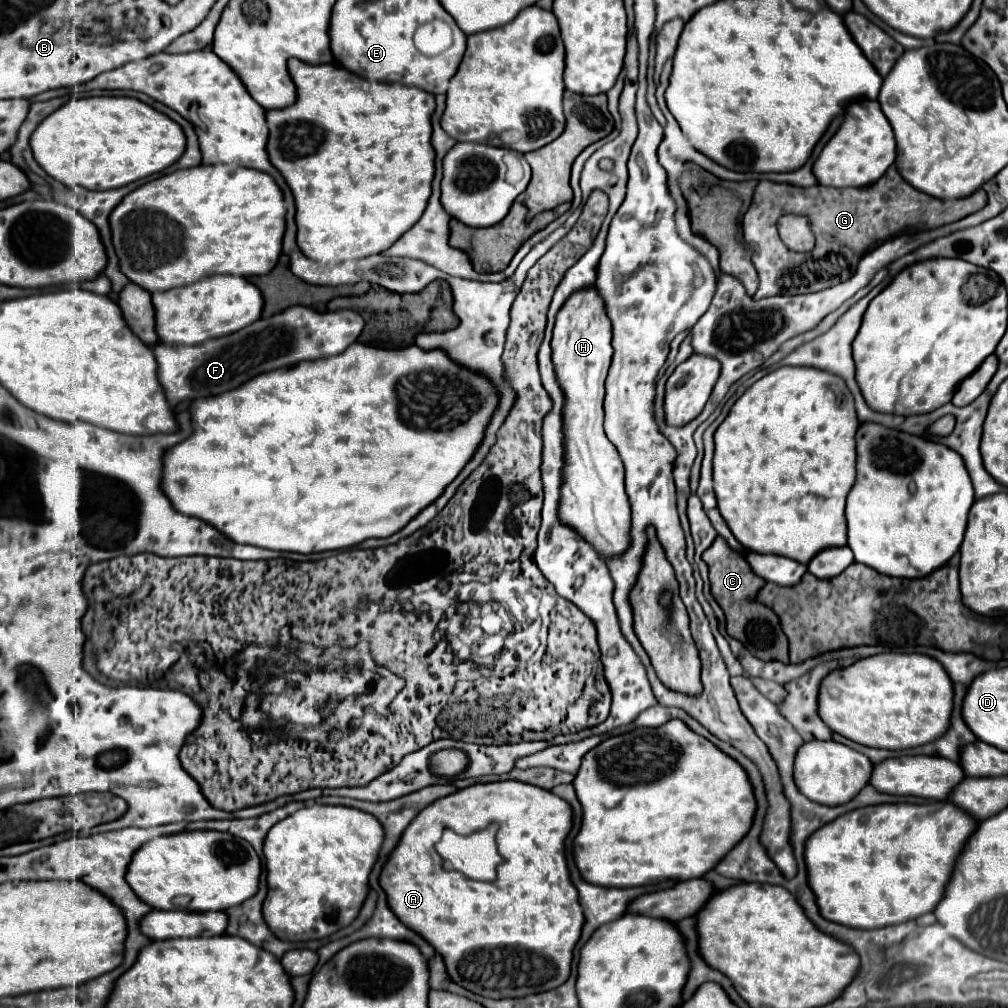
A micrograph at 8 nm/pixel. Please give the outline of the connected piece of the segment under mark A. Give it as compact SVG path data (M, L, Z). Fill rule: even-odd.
M515 780L473 784L427 806L427 810L407 826L379 876L379 884L387 892L389 906L397 918L439 950L451 980L459 986L495 1000L547 992L569 978L573 948L583 928L583 908L579 906L579 894L569 878L565 860L565 838L571 828L571 806L551 790ZM489 824L499 824L497 848L503 862L497 866L497 884L469 880L459 872L447 872L443 858L435 850L443 830L449 828L467 836Z

